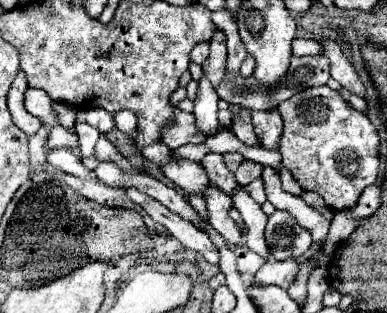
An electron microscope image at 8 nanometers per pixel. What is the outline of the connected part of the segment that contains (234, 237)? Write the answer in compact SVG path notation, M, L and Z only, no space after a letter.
M208 184L204 188L204 200L208 208L208 224L212 224L212 228L218 234L222 234L222 238L228 244L242 244L240 230L236 228L236 222L228 214L232 208L232 202L228 200L228 196L218 186Z

